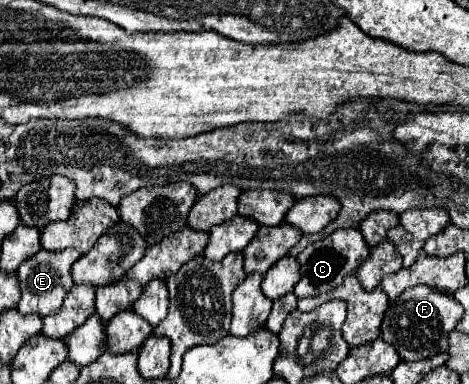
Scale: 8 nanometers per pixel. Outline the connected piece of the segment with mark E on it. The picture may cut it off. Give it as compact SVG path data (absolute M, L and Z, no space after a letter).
M41 249L35 257L27 259L17 269L17 277L19 277L19 283L21 283L21 301L19 301L17 309L23 315L37 313L41 317L51 315L51 313L57 313L59 307L63 305L63 297L73 287L73 281L71 281L71 265L79 257L81 257L81 253L77 253L75 249L65 249L65 251L59 251L59 253L49 253L45 249Z

